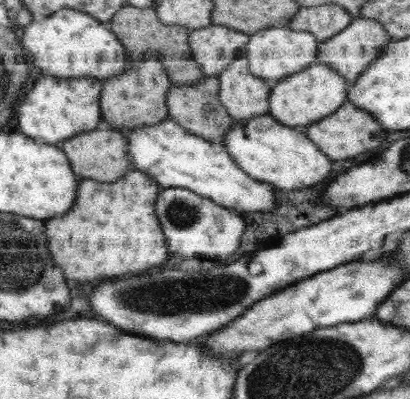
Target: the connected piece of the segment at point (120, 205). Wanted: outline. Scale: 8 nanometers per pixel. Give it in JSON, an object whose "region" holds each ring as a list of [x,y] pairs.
{"region":[[[137,169],[128,171],[113,183],[105,183],[95,179],[81,181],[81,199],[77,199],[77,207],[59,219],[49,221],[49,247],[53,247],[53,255],[57,255],[57,263],[65,267],[65,275],[75,281],[105,281],[111,277],[121,277],[127,273],[143,275],[151,267],[159,267],[167,261],[167,243],[161,231],[161,225],[155,217],[155,201],[161,186],[144,172]]]}

